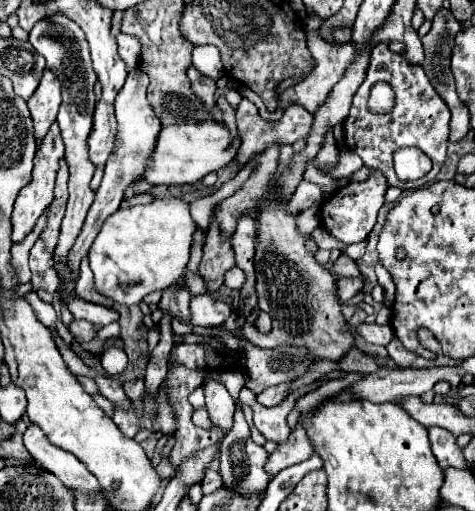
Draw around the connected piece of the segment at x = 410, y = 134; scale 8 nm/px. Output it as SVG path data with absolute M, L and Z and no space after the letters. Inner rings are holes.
M383 42L372 49L365 80L353 96L351 112L343 124L345 144L351 152L361 156L365 166L383 172L389 186L397 186L401 190L415 190L433 182L433 178L445 164L449 146L449 120L451 112L443 98L435 92L435 88L431 88L431 82L427 80L423 68L409 66L405 58L401 58L401 54L392 52L387 48L387 42ZM377 82L387 82L395 92L395 106L387 114L373 114L367 108L367 96ZM405 146L417 146L433 160L433 170L417 182L403 182L393 172L393 152Z

